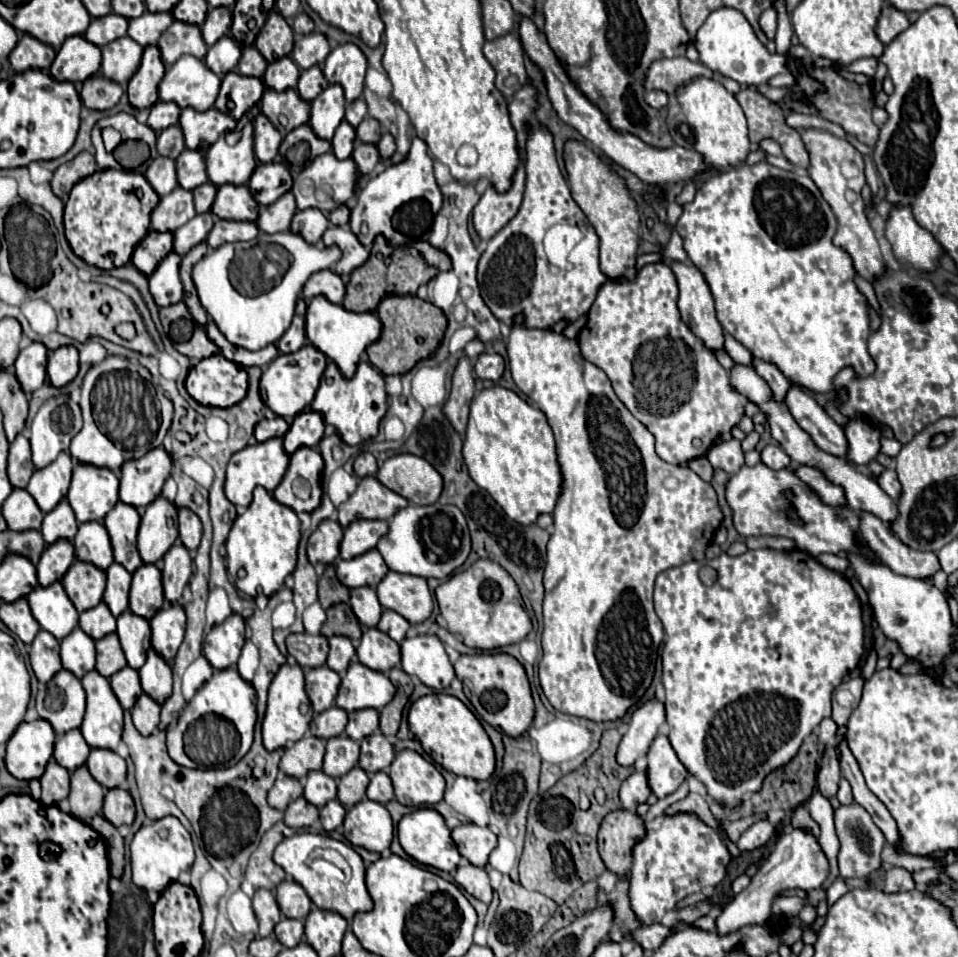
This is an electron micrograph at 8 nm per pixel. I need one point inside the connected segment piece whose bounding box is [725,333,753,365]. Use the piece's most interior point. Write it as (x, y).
(737, 352)

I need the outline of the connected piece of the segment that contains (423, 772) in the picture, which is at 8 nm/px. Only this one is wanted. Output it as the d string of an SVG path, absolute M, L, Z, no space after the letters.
M403 749L389 767L389 777L399 803L409 807L435 805L443 799L445 779L437 767L425 761L419 753Z

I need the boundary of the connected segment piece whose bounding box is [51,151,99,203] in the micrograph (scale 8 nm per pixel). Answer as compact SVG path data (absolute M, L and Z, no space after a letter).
M79 153L73 161L61 165L55 173L53 173L53 179L51 179L51 189L53 193L65 203L67 197L69 197L69 191L75 183L79 183L81 179L85 179L87 175L93 175L97 171L97 163L95 163L95 157L91 153Z

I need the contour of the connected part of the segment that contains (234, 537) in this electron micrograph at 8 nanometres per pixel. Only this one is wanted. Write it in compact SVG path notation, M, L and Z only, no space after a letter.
M255 487L251 505L235 519L225 541L227 573L233 577L241 595L255 599L257 593L263 591L265 597L271 597L283 587L283 581L293 573L297 563L297 547L301 539L299 525L301 521L291 507L277 503L263 487Z

